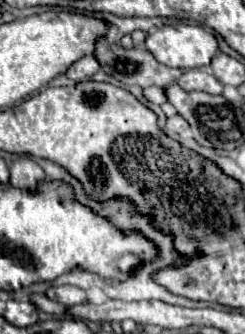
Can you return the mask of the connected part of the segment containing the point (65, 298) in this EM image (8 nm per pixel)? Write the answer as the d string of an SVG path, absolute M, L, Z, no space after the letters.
M62 285L62 287L50 287L46 289L46 297L52 301L58 301L66 307L74 305L74 303L86 303L86 293L78 287L72 285Z

